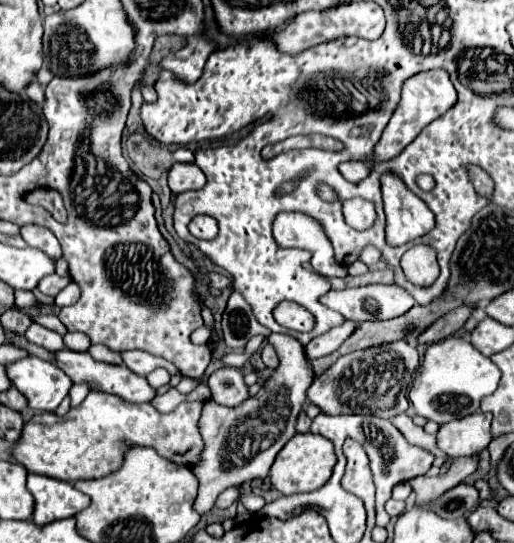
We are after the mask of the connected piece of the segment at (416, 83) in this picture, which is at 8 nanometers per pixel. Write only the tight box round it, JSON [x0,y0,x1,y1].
[340,69,456,183]

